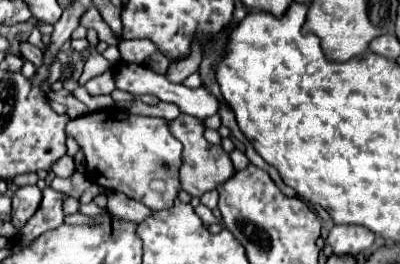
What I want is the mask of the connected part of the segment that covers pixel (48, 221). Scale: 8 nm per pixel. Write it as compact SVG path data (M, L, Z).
M46 187L42 191L42 195L44 197L42 197L42 203L40 203L40 209L26 223L26 227L22 227L22 231L18 233L22 247L26 247L32 239L42 235L44 231L50 231L50 229L56 229L56 227L62 225L62 203L68 199L68 195L60 193L52 187Z

